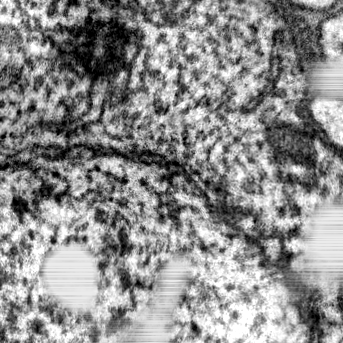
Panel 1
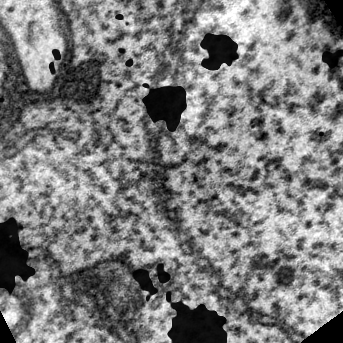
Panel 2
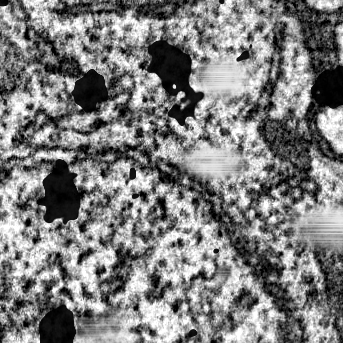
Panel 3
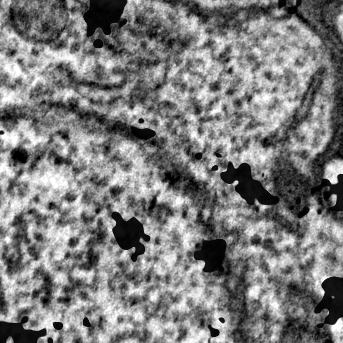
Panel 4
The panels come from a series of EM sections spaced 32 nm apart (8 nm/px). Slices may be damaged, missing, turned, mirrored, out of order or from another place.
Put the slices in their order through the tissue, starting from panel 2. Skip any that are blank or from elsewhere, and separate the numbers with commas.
2, 1, 4, 3

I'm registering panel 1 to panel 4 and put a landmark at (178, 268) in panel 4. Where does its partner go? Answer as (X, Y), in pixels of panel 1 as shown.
(205, 260)

